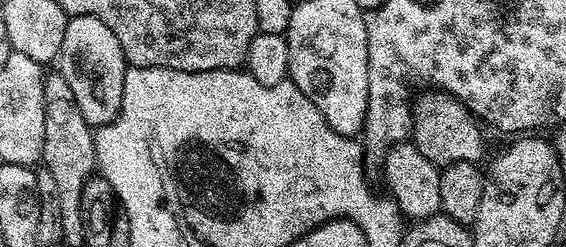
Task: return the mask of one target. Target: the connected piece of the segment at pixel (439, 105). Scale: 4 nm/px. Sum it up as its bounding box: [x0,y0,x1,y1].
[412,92,485,168]

